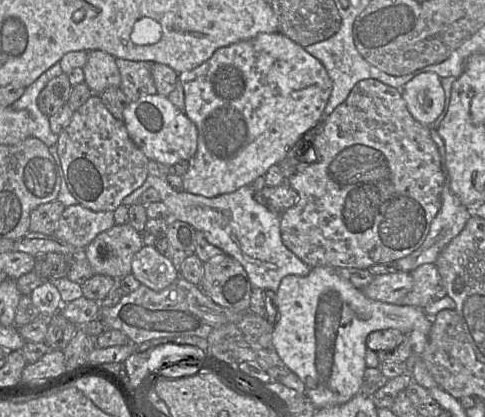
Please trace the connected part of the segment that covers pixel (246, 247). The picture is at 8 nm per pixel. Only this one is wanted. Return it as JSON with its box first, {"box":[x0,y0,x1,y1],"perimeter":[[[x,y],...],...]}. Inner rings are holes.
{"box":[122,175,312,292],"perimeter":[[[148,175],[145,182],[122,201],[123,205],[141,204],[142,193],[148,188],[158,191],[161,201],[169,209],[172,219],[186,222],[204,233],[207,241],[234,257],[245,269],[252,288],[277,292],[281,280],[287,275],[306,276],[312,269],[294,255],[282,242],[280,216],[254,200],[254,192],[249,186],[243,186],[232,193],[217,197],[204,197],[184,190],[177,191],[167,182]],[[263,234],[264,242],[257,244],[257,237]]]}

